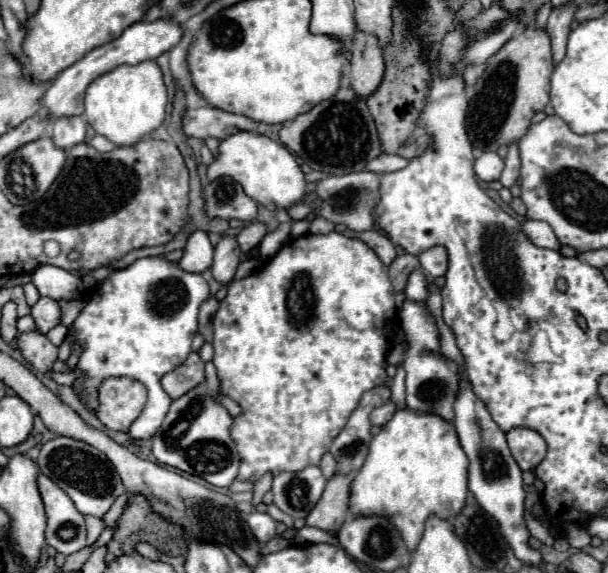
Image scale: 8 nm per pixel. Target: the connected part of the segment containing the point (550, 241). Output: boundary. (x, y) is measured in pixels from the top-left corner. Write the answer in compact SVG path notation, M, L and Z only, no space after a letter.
M525 220L521 224L521 232L539 248L553 248L557 250L561 244L557 242L553 230L549 228L549 224L545 222L533 222L533 220Z

